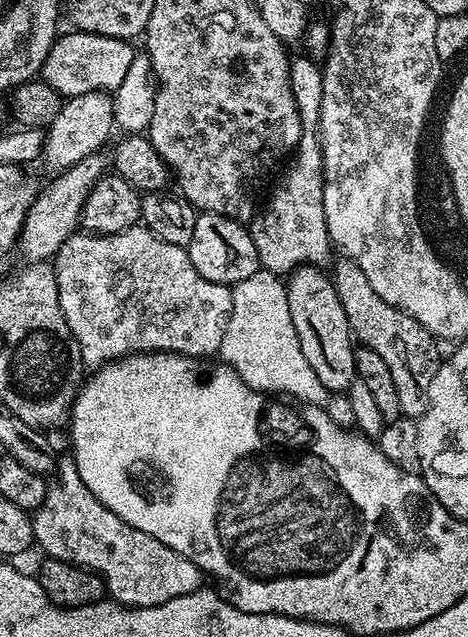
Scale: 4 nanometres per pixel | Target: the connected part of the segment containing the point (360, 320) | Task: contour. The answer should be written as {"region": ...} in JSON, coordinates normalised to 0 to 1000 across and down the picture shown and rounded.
{"region":[[[726,408],[726,413],[712,424],[705,424],[705,435],[709,451],[716,452],[722,471],[739,490],[744,515],[754,532],[776,548],[797,549],[808,553],[808,559],[816,559],[816,567],[825,570],[825,578],[833,578],[833,590],[842,595],[842,611],[850,615],[857,651],[865,658],[872,655],[880,656],[878,659],[893,659],[906,651],[915,639],[919,603],[927,597],[936,573],[936,560],[932,562],[934,538],[927,535],[923,524],[902,515],[902,509],[893,509],[893,502],[885,502],[876,495],[861,493],[850,484],[825,477],[825,471],[816,471],[816,465],[808,465],[808,458],[799,458],[799,452],[791,452],[791,443],[782,440],[782,433],[763,421],[759,411]]]}

